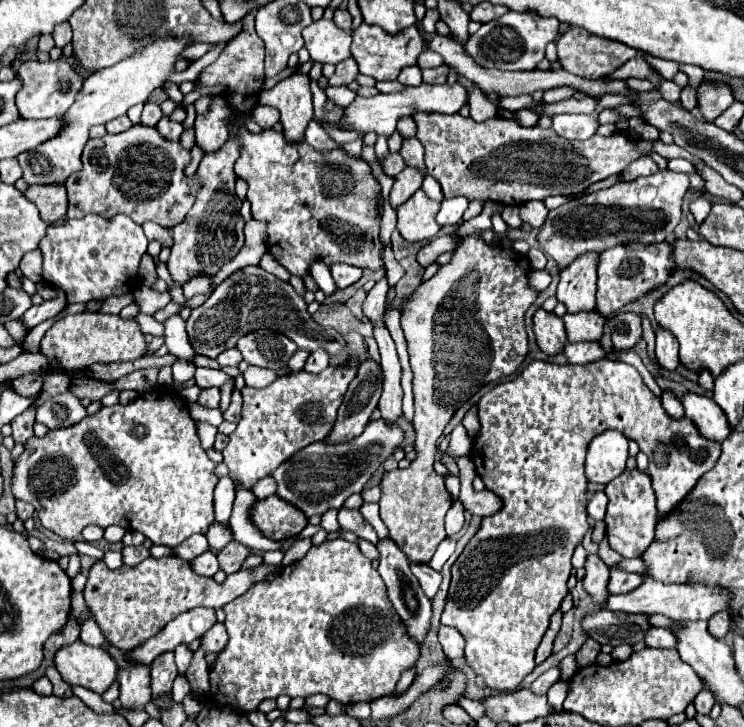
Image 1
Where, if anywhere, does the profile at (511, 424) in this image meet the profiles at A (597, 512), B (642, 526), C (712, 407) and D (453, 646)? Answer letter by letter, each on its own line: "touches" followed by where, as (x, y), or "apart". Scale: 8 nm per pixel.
A: touches (586, 506)
B: touches (653, 494)
C: touches (699, 431)
D: touches (460, 635)

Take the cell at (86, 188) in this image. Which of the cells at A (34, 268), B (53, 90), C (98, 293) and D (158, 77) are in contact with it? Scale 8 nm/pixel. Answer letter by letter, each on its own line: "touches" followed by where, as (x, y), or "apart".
A: apart
B: apart
C: touches (108, 216)
D: touches (81, 162)

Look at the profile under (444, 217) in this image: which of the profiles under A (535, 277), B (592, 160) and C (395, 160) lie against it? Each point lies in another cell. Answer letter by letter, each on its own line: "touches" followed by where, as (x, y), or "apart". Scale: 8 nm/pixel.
A: apart
B: touches (459, 195)
C: apart

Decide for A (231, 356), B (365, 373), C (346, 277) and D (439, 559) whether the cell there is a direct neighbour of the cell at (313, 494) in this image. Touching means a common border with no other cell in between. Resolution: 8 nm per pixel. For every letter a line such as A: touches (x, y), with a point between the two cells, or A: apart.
A: apart
B: touches (347, 440)
C: apart
D: apart

